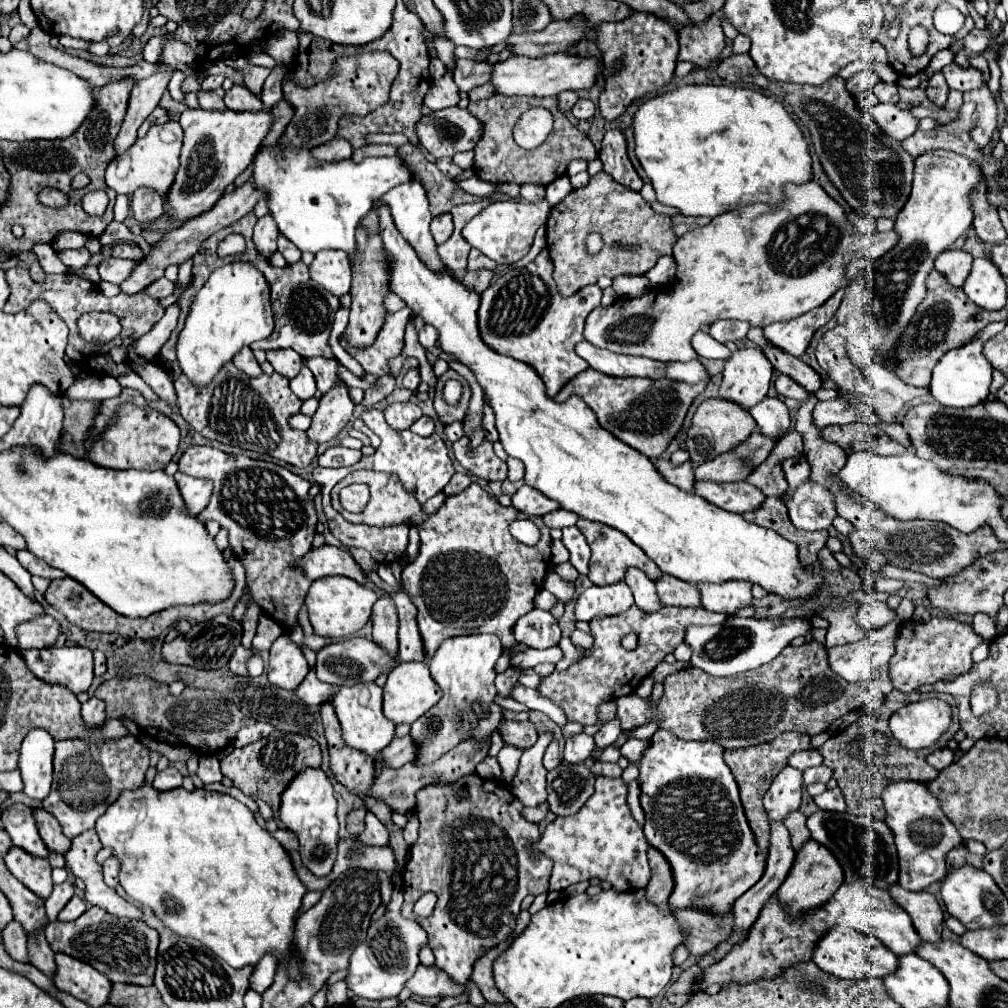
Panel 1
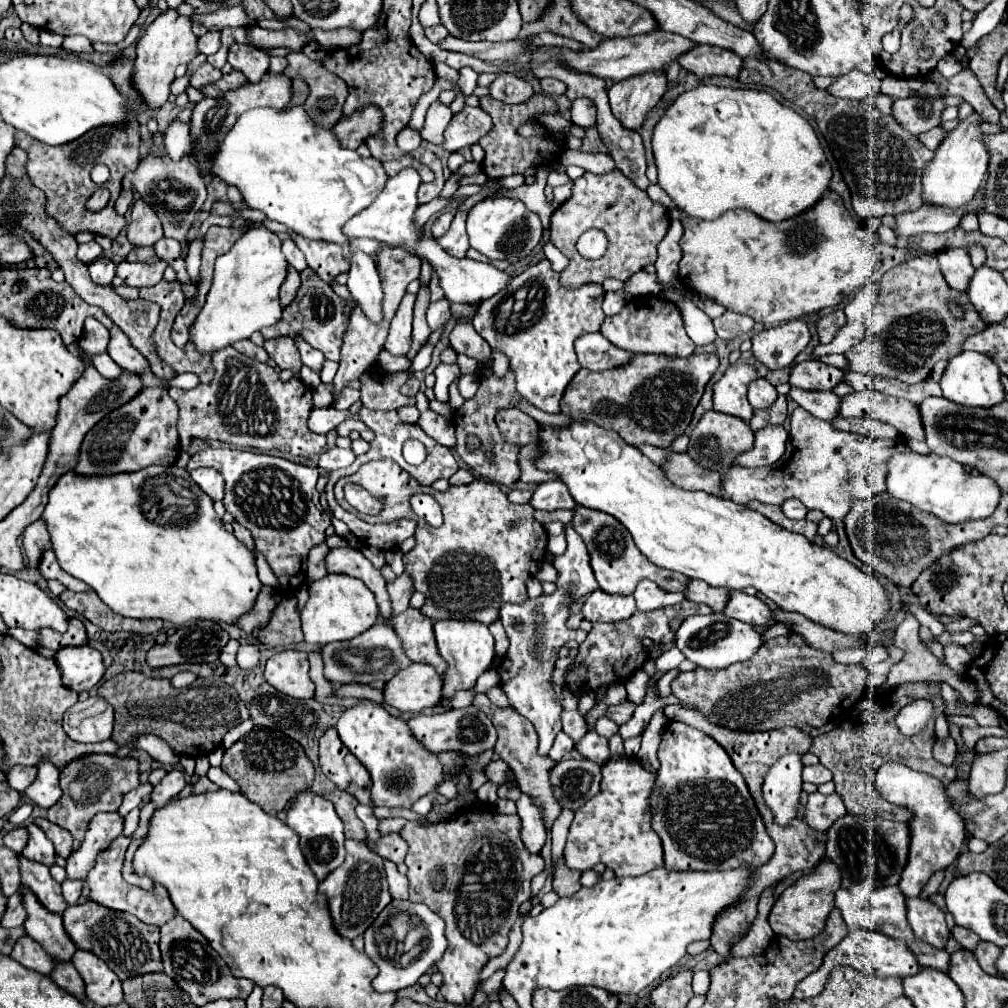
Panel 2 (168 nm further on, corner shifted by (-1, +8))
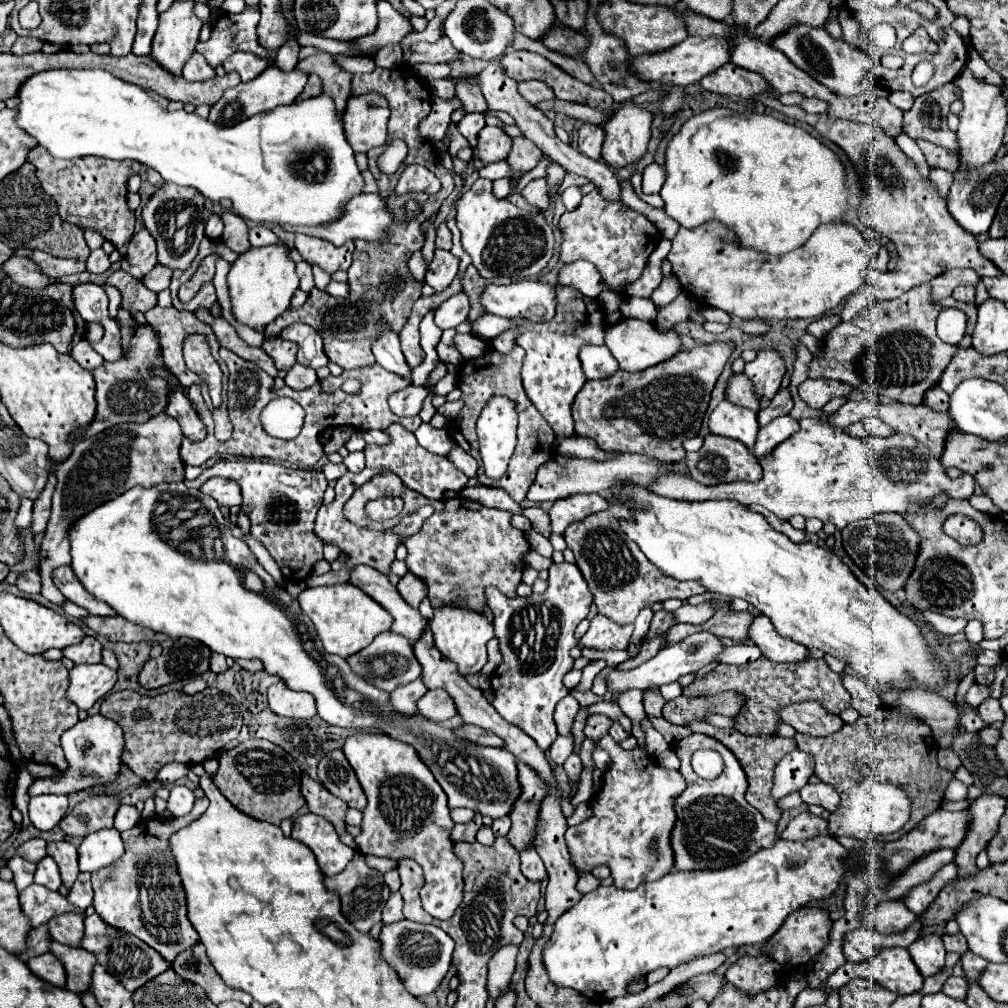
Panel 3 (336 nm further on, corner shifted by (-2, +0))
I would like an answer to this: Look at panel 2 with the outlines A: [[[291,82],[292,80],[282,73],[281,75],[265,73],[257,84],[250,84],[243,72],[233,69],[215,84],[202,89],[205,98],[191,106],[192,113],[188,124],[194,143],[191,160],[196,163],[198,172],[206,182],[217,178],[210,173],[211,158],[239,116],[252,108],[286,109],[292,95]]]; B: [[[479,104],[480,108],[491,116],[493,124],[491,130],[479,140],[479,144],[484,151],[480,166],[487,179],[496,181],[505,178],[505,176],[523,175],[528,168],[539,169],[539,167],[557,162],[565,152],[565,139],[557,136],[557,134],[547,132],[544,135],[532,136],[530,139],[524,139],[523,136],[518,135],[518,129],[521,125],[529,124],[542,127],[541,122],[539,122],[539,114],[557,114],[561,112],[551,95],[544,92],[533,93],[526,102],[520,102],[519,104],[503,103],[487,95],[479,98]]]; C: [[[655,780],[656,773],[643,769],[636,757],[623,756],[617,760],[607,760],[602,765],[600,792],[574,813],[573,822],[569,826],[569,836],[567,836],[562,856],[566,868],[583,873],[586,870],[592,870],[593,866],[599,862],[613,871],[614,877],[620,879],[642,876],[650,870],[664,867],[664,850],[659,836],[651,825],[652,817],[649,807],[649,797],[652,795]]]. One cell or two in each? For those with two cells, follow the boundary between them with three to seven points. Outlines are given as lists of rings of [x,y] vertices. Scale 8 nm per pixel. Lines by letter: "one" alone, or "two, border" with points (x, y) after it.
A: two, border (248, 81), (216, 97), (204, 96)
B: one
C: one

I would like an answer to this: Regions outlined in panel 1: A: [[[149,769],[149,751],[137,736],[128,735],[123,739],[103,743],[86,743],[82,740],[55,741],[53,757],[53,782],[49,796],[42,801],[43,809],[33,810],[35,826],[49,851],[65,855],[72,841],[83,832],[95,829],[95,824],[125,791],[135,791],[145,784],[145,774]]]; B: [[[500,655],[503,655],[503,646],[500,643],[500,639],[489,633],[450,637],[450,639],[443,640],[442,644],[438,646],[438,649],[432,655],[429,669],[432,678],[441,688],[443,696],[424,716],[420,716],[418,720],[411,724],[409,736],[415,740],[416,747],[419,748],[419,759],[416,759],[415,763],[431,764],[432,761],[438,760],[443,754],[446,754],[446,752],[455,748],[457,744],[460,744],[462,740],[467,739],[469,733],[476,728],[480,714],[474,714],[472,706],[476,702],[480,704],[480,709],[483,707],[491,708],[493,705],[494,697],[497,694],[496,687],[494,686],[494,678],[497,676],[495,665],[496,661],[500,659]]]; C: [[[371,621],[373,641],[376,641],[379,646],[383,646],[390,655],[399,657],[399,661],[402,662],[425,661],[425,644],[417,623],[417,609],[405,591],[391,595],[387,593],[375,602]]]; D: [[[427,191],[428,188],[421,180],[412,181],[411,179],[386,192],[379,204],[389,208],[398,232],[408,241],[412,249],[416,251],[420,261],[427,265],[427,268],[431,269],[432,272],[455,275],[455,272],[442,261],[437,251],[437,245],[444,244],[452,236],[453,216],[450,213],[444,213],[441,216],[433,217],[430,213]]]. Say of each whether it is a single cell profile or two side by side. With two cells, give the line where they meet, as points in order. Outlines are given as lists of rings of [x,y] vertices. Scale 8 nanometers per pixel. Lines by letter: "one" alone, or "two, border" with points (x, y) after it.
A: two, border (43, 809), (59, 823), (63, 833), (70, 839)
B: one
C: two, border (391, 595), (398, 618), (396, 633), (397, 655)
D: two, border (432, 216), (429, 230), (437, 244)

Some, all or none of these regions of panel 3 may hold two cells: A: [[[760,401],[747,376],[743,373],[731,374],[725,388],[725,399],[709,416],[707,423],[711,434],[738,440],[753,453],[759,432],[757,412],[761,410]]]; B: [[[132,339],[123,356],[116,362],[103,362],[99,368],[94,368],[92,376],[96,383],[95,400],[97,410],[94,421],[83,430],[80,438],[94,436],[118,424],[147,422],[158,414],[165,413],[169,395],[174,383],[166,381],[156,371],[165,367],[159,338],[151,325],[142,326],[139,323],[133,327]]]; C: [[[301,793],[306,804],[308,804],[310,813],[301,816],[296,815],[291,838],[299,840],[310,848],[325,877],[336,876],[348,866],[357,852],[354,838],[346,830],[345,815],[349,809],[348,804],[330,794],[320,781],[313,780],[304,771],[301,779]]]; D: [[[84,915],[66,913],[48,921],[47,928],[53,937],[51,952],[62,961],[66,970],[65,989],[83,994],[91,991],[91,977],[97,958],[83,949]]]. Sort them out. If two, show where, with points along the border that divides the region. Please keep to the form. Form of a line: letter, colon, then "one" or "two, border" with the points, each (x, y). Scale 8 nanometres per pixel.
A: two, border (725, 399), (747, 407), (756, 413)
B: one
C: two, border (310, 813), (321, 815), (335, 829), (337, 836), (346, 845), (355, 849)
D: two, border (53, 941), (68, 945), (82, 948)

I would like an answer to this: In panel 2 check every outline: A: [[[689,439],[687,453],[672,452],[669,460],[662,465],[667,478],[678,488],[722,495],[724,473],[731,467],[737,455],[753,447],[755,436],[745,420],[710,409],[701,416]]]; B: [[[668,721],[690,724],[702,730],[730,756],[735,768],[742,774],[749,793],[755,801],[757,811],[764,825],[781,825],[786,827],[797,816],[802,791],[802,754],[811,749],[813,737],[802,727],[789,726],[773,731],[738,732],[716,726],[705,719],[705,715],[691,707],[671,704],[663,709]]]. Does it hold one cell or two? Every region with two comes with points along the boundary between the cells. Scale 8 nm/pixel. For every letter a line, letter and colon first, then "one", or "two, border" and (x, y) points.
A: two, border (685, 453), (703, 467), (723, 473)
B: two, border (801, 755), (794, 752), (785, 753), (764, 776), (761, 795), (773, 816), (773, 823)

